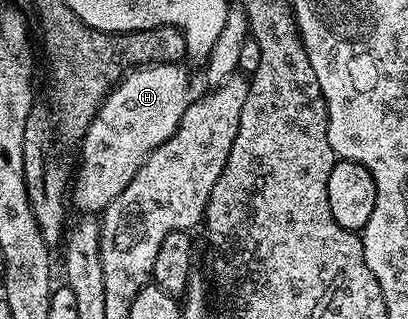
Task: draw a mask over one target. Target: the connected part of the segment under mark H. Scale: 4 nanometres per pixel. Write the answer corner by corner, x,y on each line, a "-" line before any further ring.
157,63
132,70
118,82
110,94
100,105
96,117
88,125
86,136
82,139
80,158
76,163
76,174
72,179
72,203
82,210
82,213
101,213
106,206
124,189
128,189
128,181
136,177
140,165
148,161
148,157
157,147
164,145
172,133
180,125
180,117
184,117
184,109
192,101
190,95
190,75
182,63

